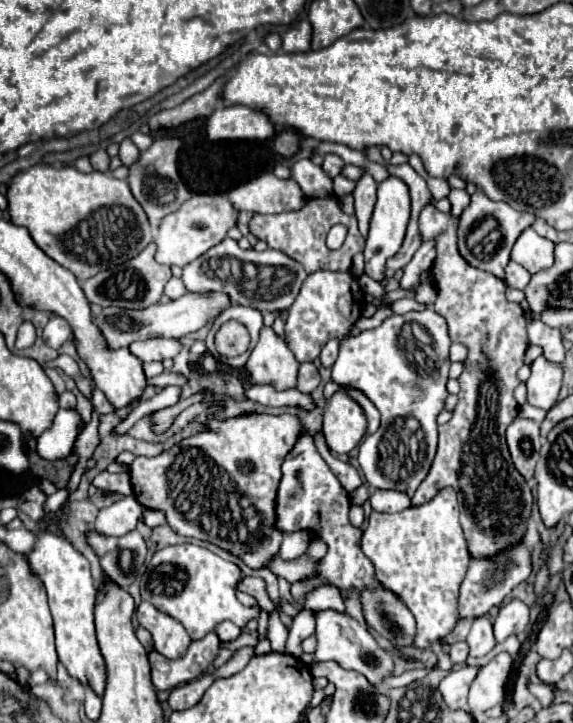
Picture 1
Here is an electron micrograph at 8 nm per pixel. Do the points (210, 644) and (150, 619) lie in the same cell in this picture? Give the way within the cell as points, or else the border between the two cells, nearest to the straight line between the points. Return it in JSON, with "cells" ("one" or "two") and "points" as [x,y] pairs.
{"cells":"two","points":[[154,648],[162,656],[176,659],[186,653],[187,647],[190,646],[192,640]]}

